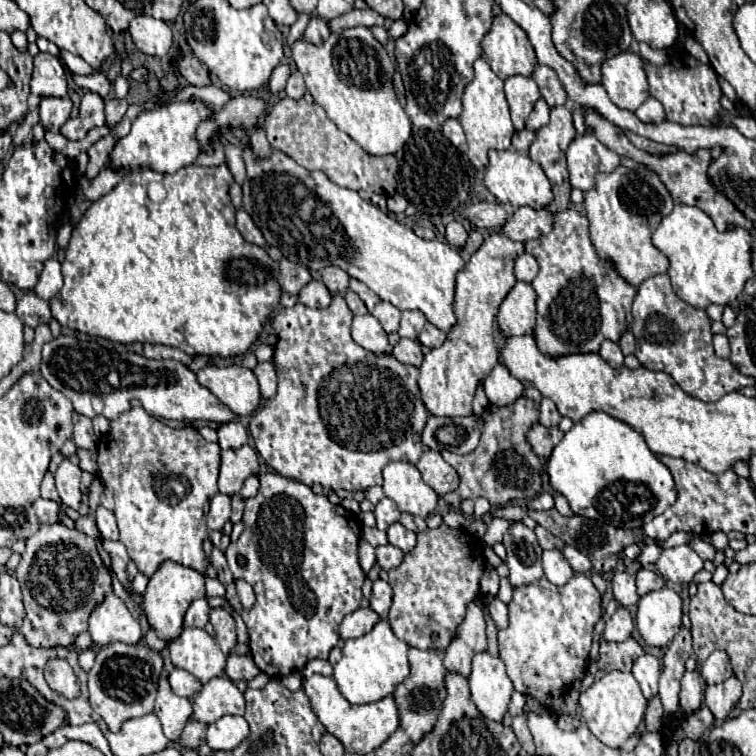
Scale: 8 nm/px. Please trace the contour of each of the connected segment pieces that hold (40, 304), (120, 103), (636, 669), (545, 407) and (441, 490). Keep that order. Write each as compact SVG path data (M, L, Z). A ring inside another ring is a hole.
M27 292L19 302L17 302L17 316L23 320L23 324L37 328L39 324L49 324L51 320L51 310L49 302L41 300L37 294Z
M119 98L109 100L105 104L105 124L107 126L115 126L123 118L125 110L127 110L127 102L125 100L119 100Z
M641 654L633 662L631 674L639 682L639 686L643 690L643 696L647 698L647 704L649 704L657 696L657 682L659 682L659 676L661 676L659 660L655 656L651 656L651 654Z
M543 398L541 400L541 418L539 422L545 426L545 428L553 428L561 422L561 414L557 412L555 404L549 400L549 398Z
M425 450L421 460L417 462L417 470L423 476L423 482L431 486L439 496L445 496L447 492L453 492L459 486L459 474L455 468L451 468L439 452Z

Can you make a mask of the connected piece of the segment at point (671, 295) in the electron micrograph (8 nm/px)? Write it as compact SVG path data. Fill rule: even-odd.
M659 274L647 278L633 300L633 336L637 340L635 356L647 370L661 370L675 378L675 382L691 396L703 402L715 402L721 396L755 384L753 378L739 374L739 370L715 354L711 320L705 310L683 302L671 288L669 276Z

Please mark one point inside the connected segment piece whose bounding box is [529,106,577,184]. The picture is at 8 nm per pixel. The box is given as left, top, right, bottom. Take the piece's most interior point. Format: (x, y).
(548, 149)

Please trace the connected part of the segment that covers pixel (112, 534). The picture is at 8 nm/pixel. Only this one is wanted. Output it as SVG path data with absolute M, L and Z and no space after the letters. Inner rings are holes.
M103 506L97 508L97 528L103 538L107 540L119 540L119 530L115 522L115 514L111 510L105 510Z

